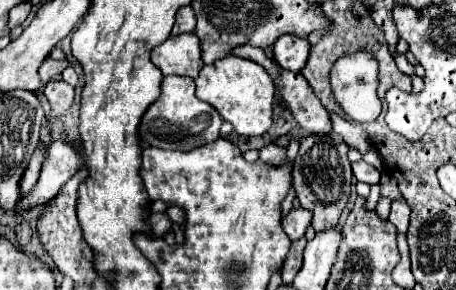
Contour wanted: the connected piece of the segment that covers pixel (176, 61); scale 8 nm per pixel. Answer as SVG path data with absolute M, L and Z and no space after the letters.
M195 32L171 34L163 44L151 50L151 60L163 72L163 76L177 74L197 78L203 68L201 40Z

